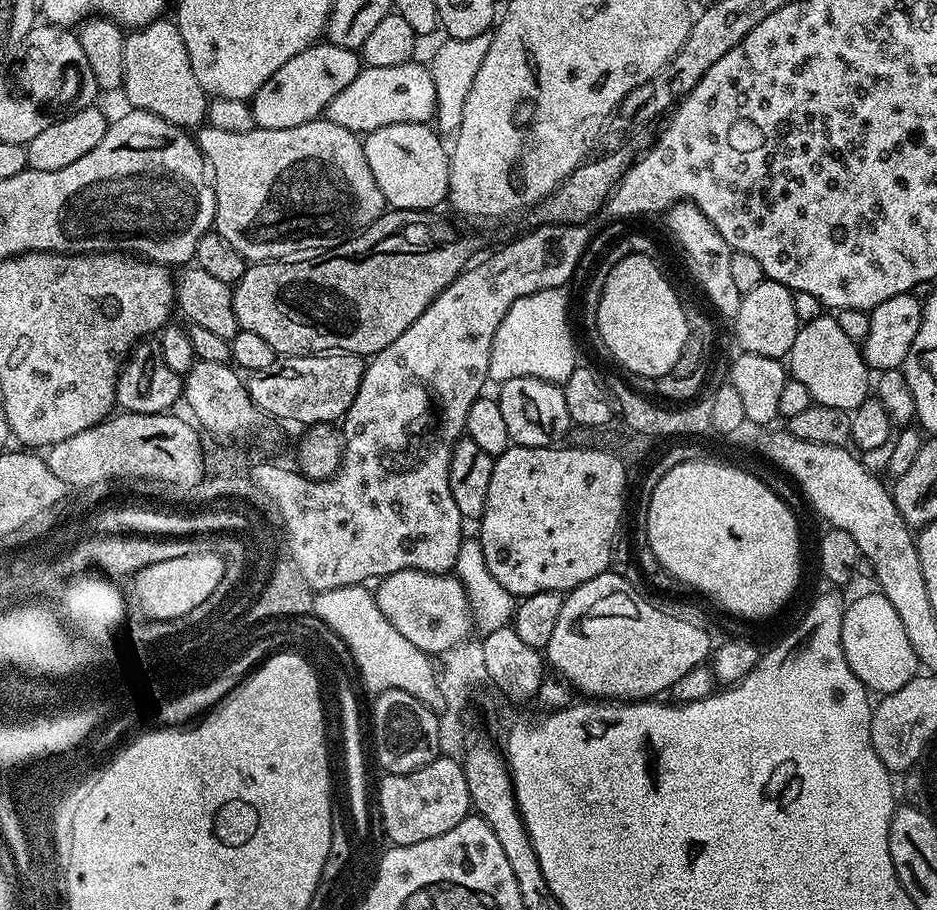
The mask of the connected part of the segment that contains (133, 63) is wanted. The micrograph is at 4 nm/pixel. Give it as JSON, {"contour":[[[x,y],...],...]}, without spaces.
{"contour":[[[161,18],[141,28],[133,27],[124,37],[126,54],[122,61],[124,83],[122,93],[129,100],[131,107],[137,112],[158,114],[166,122],[176,124],[185,130],[196,130],[205,123],[208,114],[210,97],[198,86],[198,78],[194,78],[194,69],[190,66],[190,54],[186,54],[186,42],[182,42],[182,34],[171,19]]]}

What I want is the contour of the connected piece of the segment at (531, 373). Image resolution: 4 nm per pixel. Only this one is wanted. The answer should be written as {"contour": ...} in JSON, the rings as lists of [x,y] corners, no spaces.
{"contour":[[[564,288],[542,290],[526,298],[518,298],[494,334],[490,350],[489,377],[503,382],[510,378],[542,378],[552,384],[563,385],[577,368],[576,344],[568,325],[568,296]]]}

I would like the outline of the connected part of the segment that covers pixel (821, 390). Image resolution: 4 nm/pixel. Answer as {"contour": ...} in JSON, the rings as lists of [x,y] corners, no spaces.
{"contour":[[[821,314],[814,318],[814,322],[801,324],[798,330],[798,338],[794,338],[794,346],[790,346],[786,357],[786,367],[791,379],[802,382],[806,385],[806,390],[810,390],[813,401],[822,406],[834,406],[838,410],[851,412],[858,406],[862,406],[864,400],[870,396],[870,369],[864,360],[864,353],[861,345],[846,335],[846,330],[842,330],[839,319],[832,314]]]}

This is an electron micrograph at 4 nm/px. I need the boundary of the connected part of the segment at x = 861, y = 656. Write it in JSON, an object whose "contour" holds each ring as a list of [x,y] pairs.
{"contour":[[[881,591],[845,607],[842,618],[842,650],[850,670],[854,670],[854,674],[872,694],[902,690],[906,682],[918,675],[914,646],[910,646],[910,638],[906,638],[906,630],[902,630],[898,613]]]}

